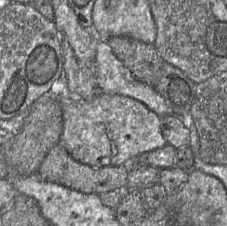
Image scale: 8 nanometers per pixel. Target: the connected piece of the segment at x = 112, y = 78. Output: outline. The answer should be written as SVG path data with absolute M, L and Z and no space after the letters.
M98 39L96 44L96 78L99 92L131 97L161 118L172 115L154 87L138 81L115 57L107 39Z

